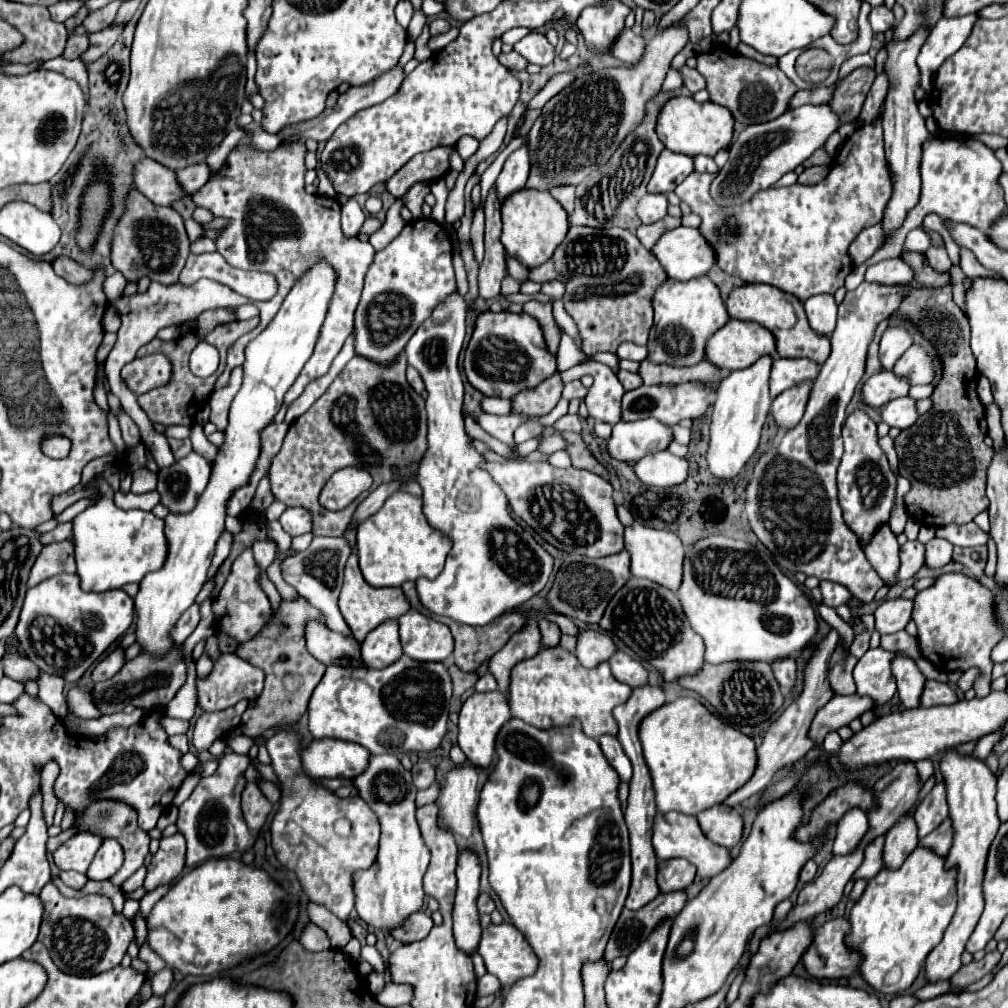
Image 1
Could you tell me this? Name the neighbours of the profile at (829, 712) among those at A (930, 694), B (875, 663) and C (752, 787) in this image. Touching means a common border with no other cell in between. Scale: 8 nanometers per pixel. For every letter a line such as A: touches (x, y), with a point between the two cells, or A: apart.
A: apart
B: touches (867, 697)
C: touches (813, 720)

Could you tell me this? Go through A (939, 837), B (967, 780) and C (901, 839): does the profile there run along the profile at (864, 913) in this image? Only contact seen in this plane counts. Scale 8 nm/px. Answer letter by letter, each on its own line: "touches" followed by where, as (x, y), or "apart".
A: touches (931, 851)
B: touches (954, 911)
C: touches (901, 864)

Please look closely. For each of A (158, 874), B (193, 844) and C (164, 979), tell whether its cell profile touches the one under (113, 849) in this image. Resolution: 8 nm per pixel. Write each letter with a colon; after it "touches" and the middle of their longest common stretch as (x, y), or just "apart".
A: apart
B: apart
C: apart

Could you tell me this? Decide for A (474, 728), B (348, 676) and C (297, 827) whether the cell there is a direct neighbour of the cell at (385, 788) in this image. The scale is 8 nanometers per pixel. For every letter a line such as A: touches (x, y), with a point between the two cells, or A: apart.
A: apart
B: touches (384, 753)
C: touches (377, 847)

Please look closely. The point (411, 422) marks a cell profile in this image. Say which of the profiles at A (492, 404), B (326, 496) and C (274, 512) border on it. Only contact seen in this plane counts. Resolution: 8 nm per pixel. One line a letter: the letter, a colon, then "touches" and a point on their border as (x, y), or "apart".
A: apart
B: touches (355, 498)
C: touches (282, 502)

